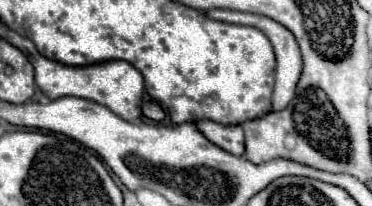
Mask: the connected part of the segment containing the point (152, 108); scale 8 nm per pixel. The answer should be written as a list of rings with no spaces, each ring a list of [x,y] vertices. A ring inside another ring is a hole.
[[[149,100],[149,102],[143,104],[143,116],[147,116],[149,120],[155,120],[155,122],[161,122],[165,118],[165,112],[157,102]]]

